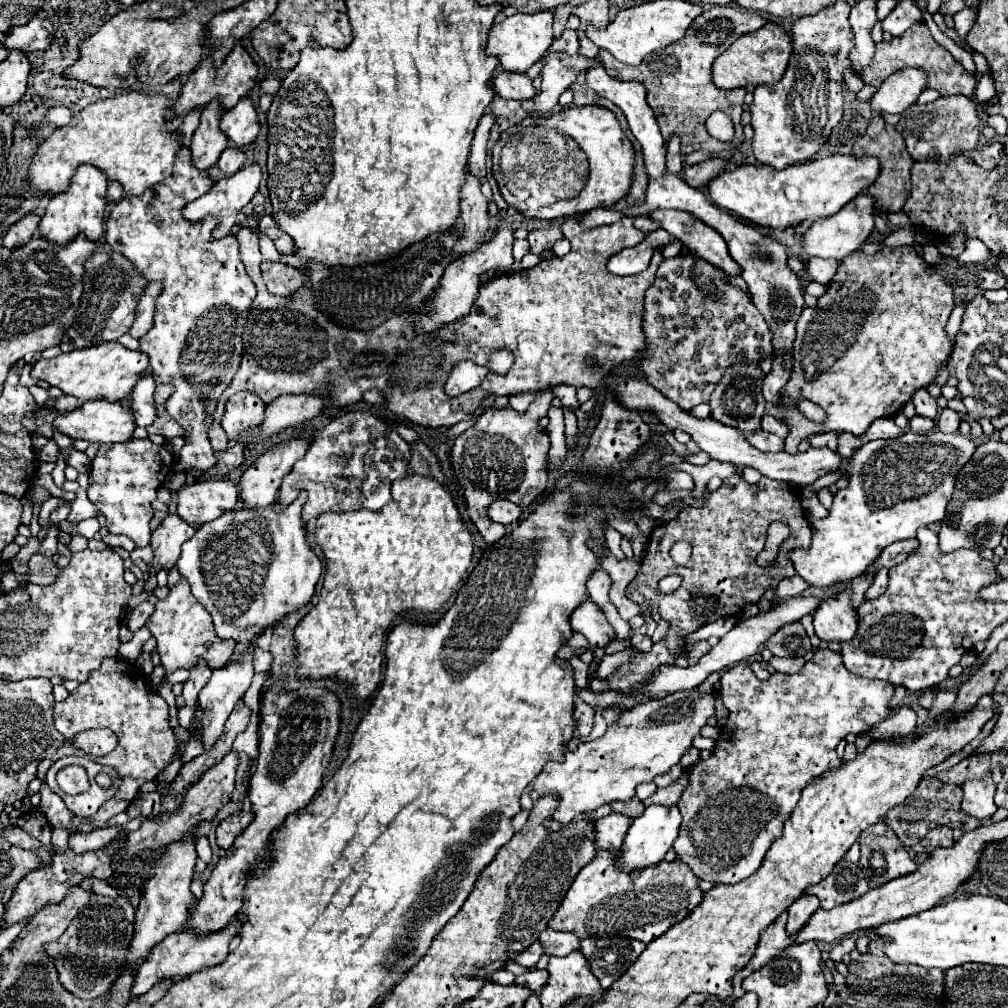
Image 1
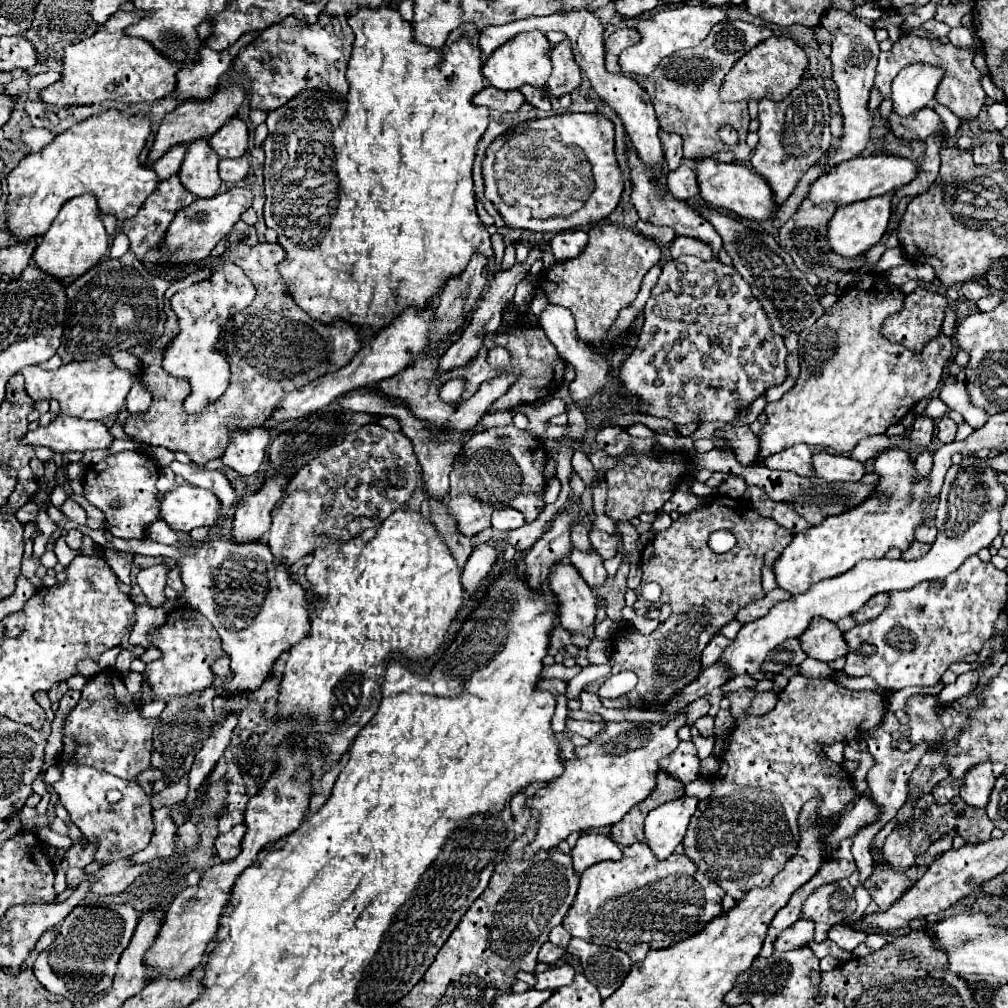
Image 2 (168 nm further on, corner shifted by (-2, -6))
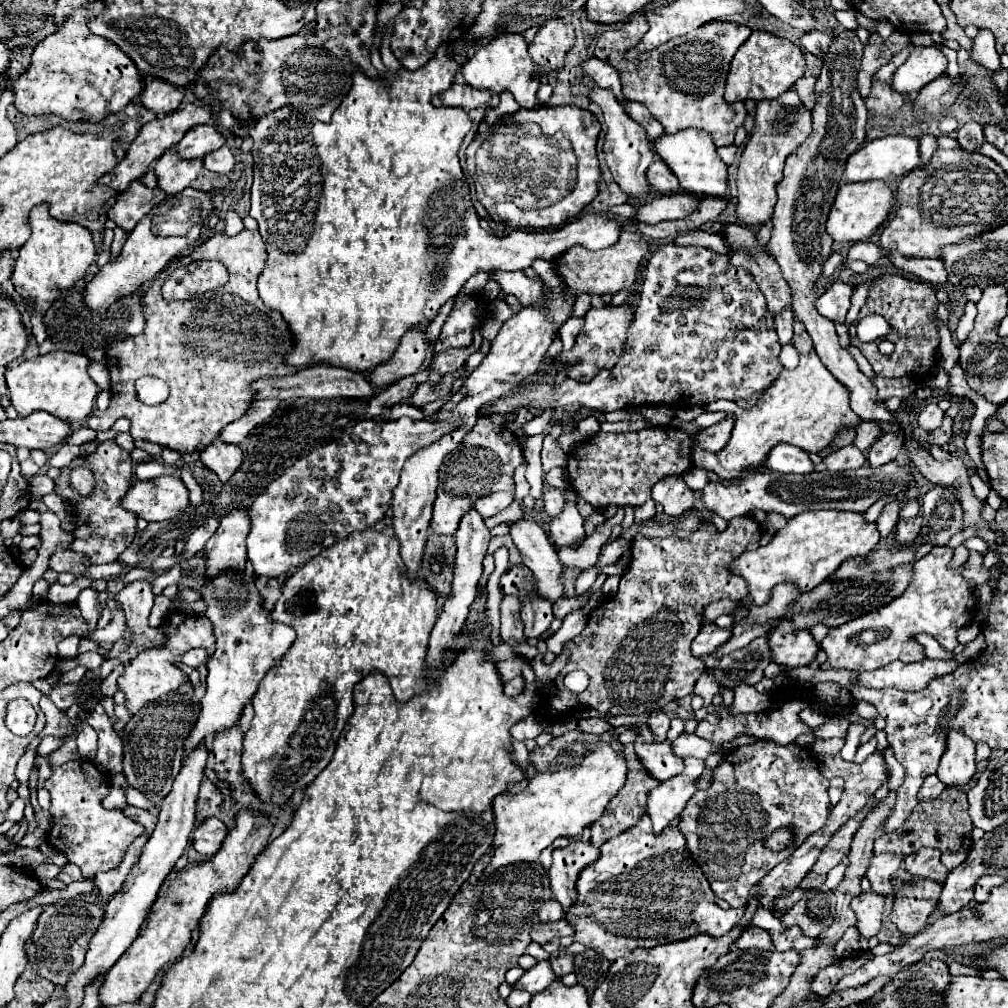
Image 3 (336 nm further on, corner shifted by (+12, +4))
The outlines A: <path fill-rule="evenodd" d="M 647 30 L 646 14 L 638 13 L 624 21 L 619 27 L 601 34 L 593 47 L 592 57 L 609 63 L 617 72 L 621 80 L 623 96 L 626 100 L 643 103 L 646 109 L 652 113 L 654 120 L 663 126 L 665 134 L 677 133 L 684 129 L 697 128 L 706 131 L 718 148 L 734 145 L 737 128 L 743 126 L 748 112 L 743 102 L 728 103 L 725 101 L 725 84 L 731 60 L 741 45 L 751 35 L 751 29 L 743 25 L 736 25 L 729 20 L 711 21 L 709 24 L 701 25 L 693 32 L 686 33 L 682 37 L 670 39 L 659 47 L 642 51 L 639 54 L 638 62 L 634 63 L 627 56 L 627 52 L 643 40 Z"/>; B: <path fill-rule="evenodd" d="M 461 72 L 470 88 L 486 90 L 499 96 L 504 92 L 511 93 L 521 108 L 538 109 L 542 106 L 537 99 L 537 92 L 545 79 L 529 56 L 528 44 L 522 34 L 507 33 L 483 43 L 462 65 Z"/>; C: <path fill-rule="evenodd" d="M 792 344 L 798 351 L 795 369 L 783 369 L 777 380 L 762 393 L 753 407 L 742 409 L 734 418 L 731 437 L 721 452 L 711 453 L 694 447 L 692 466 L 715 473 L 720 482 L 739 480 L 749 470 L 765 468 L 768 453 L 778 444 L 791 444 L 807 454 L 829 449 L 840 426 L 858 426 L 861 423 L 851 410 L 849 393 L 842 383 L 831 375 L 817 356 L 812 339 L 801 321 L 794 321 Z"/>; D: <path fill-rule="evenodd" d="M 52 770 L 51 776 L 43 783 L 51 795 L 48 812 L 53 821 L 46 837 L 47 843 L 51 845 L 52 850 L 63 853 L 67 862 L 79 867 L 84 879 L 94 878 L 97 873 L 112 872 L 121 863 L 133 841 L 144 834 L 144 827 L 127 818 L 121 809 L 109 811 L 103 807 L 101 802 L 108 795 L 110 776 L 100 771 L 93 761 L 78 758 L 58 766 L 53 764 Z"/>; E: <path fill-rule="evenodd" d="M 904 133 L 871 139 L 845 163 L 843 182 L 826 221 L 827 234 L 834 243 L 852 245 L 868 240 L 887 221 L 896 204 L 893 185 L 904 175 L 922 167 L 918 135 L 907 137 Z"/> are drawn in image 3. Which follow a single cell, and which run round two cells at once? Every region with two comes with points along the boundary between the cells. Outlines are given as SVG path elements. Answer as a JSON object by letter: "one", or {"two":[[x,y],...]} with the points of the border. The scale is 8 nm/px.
{"A":"one","B":"one","C":"one","D":"one","E":{"two":[[843,182],[882,179],[892,185]]}}

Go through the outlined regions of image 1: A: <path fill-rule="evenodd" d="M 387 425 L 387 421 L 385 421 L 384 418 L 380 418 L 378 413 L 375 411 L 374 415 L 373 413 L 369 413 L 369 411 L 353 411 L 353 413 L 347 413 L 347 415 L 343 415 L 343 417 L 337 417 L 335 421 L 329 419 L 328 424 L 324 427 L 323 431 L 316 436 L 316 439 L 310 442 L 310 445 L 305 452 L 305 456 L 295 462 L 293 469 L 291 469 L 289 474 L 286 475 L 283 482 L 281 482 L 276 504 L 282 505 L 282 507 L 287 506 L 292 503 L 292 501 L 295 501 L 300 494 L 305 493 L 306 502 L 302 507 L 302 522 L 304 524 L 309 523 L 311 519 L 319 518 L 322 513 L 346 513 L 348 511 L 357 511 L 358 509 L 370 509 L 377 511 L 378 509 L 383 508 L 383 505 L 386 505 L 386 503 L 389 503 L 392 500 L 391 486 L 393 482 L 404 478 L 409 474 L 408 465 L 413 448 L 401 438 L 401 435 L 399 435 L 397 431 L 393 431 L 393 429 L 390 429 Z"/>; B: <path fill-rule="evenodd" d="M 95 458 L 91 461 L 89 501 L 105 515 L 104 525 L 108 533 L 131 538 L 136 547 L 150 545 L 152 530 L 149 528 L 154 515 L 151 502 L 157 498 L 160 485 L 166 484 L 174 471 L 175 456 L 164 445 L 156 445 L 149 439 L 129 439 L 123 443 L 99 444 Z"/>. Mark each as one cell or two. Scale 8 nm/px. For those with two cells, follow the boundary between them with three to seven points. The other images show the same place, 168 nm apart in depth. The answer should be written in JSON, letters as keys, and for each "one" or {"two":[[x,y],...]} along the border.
{"A":"one","B":"one"}

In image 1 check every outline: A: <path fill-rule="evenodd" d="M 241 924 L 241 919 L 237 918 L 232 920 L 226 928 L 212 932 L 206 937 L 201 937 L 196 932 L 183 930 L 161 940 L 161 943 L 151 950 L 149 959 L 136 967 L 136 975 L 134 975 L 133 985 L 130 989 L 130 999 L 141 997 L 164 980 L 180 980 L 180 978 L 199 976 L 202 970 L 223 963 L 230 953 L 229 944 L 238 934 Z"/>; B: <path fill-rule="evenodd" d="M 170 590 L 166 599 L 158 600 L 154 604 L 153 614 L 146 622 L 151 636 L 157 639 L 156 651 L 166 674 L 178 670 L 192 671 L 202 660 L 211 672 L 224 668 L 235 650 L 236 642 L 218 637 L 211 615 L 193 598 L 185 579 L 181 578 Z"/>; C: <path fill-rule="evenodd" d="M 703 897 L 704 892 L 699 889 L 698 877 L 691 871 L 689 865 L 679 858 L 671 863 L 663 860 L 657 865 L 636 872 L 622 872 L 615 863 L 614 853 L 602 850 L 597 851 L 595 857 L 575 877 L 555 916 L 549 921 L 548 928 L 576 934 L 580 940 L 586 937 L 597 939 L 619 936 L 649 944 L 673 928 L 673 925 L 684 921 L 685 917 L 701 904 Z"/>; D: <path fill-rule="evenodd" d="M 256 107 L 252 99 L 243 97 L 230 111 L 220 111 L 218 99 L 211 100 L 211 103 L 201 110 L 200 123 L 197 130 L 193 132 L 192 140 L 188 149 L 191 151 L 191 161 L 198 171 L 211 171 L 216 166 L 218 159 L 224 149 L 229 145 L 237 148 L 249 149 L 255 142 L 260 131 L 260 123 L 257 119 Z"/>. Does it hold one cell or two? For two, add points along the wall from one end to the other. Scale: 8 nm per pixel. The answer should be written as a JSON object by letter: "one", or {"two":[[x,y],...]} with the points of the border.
{"A":"one","B":"one","C":"one","D":{"two":[[223,112],[218,120],[218,128],[226,136],[229,143]]}}

